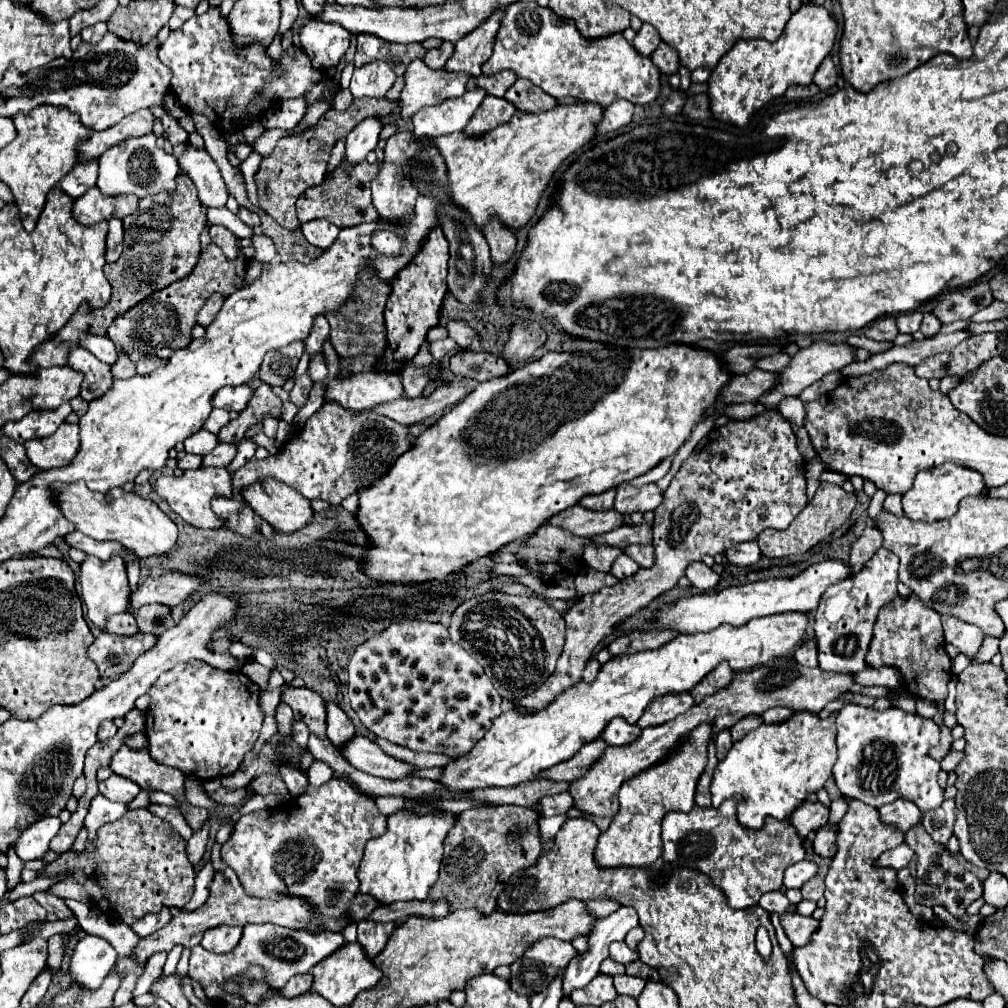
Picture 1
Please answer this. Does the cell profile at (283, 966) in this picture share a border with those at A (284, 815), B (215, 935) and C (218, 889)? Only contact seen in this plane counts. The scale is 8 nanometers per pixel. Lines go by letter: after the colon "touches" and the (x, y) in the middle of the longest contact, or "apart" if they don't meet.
A: touches (319, 933)
B: touches (224, 953)
C: touches (273, 924)

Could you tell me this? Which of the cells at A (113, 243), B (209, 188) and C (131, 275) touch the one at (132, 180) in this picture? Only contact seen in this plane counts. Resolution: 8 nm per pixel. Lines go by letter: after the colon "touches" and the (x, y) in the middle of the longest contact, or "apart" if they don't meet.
A: apart
B: touches (179, 165)
C: touches (163, 192)

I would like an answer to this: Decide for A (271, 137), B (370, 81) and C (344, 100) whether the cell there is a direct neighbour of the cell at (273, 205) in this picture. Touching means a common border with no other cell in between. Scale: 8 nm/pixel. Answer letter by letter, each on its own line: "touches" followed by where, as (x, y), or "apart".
A: touches (276, 145)
B: touches (370, 97)
C: touches (344, 109)

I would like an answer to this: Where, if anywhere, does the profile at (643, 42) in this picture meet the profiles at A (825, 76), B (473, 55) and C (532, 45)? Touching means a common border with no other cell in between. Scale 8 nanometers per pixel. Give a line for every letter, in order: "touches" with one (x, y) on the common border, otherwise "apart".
A: apart
B: apart
C: touches (637, 52)

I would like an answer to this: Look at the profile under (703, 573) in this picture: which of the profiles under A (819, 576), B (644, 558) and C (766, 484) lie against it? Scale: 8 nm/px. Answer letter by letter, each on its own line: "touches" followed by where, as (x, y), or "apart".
A: touches (709, 590)
B: apart
C: touches (691, 564)

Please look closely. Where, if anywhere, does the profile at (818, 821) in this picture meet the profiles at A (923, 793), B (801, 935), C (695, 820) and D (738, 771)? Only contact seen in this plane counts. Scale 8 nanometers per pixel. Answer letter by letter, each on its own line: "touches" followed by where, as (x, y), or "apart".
A: apart
B: apart
C: touches (795, 829)
D: touches (796, 809)

